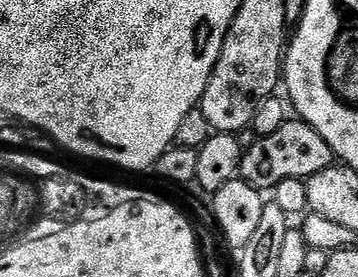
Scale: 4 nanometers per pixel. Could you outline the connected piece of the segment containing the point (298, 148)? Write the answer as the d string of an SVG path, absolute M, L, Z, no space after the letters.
M292 117L283 123L276 133L257 138L254 146L245 150L244 159L240 162L239 178L251 187L257 187L261 193L268 193L282 181L306 181L314 177L314 173L322 173L322 169L333 166L333 163L334 156L328 142L303 119Z

